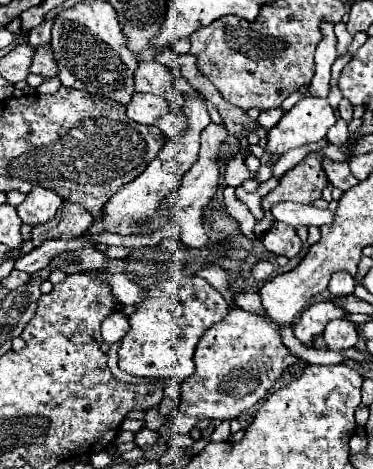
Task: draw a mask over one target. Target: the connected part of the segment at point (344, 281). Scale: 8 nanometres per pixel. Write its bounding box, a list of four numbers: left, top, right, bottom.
[328,272,354,298]

